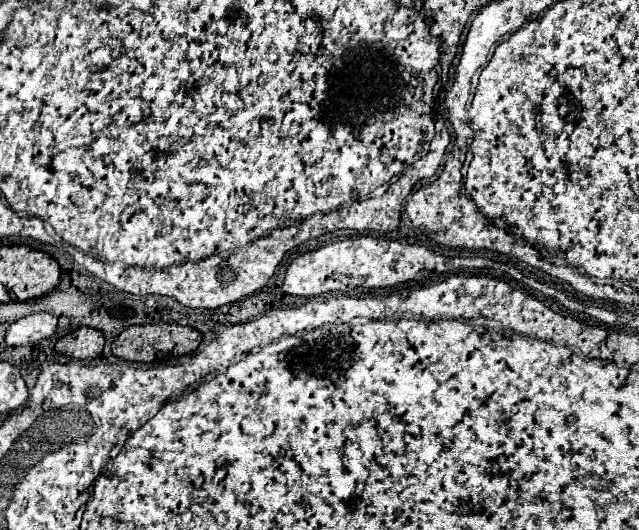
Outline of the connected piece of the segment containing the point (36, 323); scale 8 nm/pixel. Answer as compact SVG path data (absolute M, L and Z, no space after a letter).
M40 312L40 314L28 314L26 318L20 318L14 322L6 332L6 344L8 346L22 346L22 344L34 344L50 338L56 332L58 320L52 314Z

